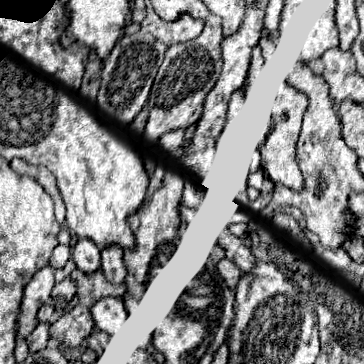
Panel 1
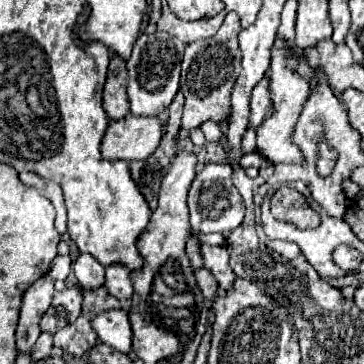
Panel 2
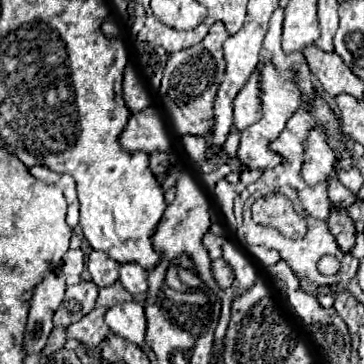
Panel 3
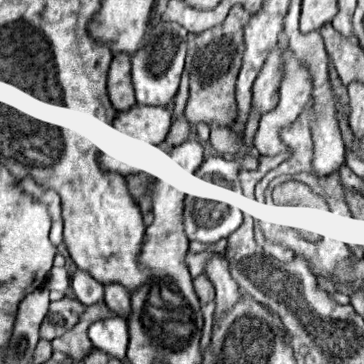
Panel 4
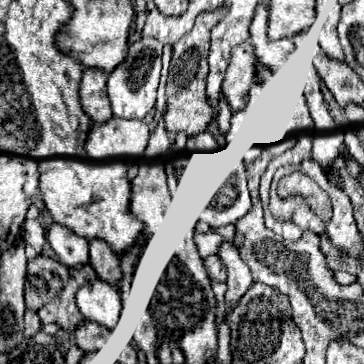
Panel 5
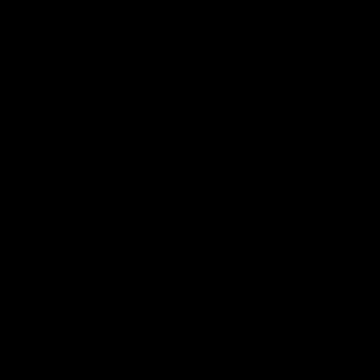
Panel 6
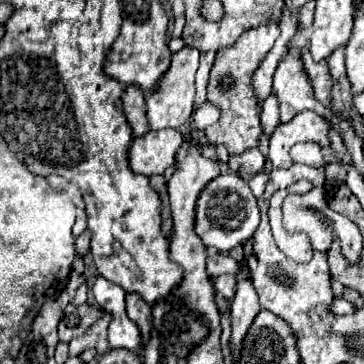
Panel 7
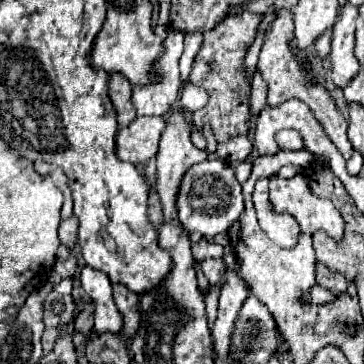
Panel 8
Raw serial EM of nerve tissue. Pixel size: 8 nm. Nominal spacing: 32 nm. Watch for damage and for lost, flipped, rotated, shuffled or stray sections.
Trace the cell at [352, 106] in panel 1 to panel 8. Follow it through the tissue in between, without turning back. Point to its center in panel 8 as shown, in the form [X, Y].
[361, 132]

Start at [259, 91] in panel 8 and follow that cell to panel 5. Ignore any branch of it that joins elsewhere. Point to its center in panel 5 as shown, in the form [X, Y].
[225, 113]

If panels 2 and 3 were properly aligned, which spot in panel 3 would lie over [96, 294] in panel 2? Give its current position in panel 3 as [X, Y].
[109, 288]

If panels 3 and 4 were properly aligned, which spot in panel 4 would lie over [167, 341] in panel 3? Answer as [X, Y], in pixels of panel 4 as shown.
[149, 357]

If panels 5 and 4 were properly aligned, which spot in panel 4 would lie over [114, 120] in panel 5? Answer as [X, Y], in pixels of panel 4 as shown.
[138, 106]

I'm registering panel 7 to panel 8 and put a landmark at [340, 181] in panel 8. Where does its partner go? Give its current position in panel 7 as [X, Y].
[355, 196]

